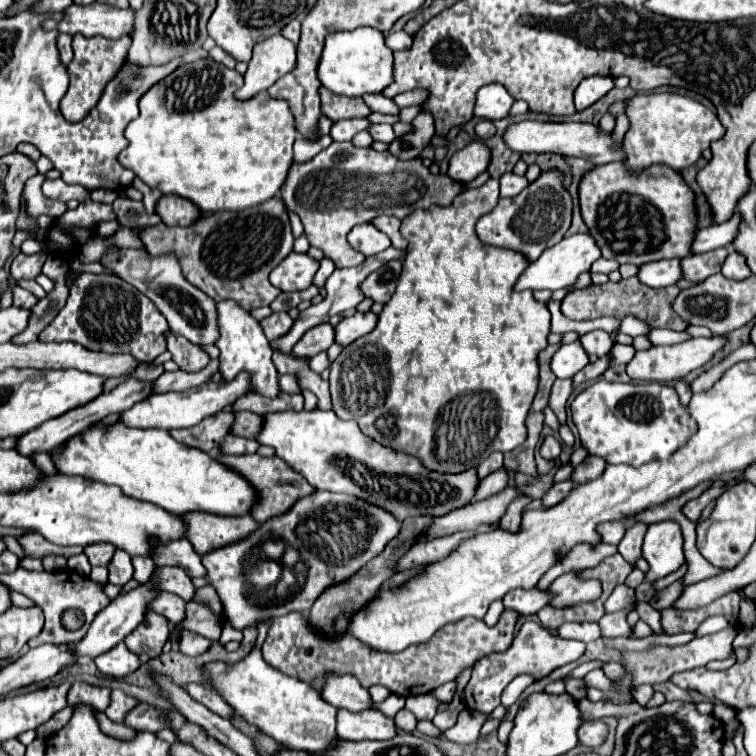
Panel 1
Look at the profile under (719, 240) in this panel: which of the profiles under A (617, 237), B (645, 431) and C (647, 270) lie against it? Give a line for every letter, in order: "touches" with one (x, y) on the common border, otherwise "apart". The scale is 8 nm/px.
A: touches (693, 242)
B: apart
C: apart

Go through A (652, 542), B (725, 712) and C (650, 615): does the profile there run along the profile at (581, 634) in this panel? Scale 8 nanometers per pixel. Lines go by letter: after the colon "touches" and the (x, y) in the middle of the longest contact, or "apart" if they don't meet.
A: apart
B: apart
C: apart

